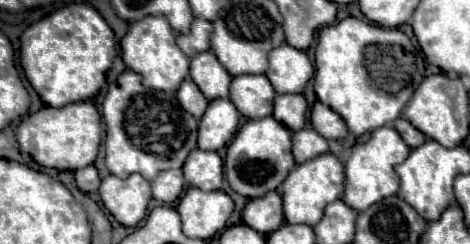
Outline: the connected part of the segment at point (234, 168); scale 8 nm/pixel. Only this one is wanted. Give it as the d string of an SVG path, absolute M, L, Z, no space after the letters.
M272 116L260 118L260 120L248 120L232 140L226 152L226 180L232 190L246 198L258 198L270 190L278 190L278 186L284 182L286 174L296 166L292 156L292 144L290 144L292 132L286 130L280 122L276 122Z

